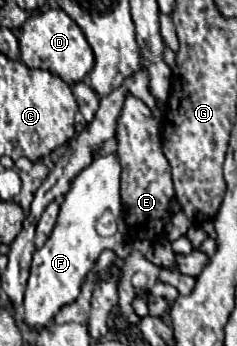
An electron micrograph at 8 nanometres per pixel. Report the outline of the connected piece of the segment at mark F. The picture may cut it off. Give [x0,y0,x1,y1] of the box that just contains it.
[24,149,132,329]

